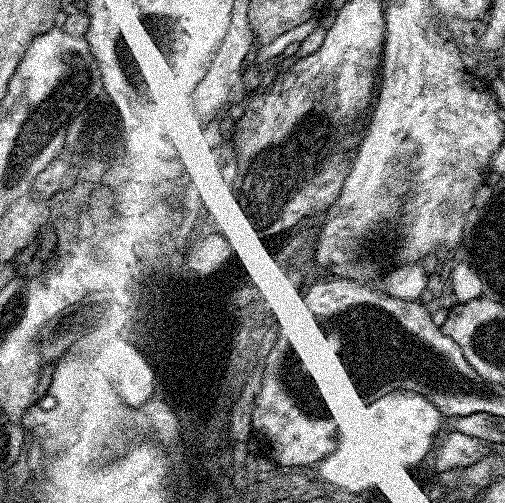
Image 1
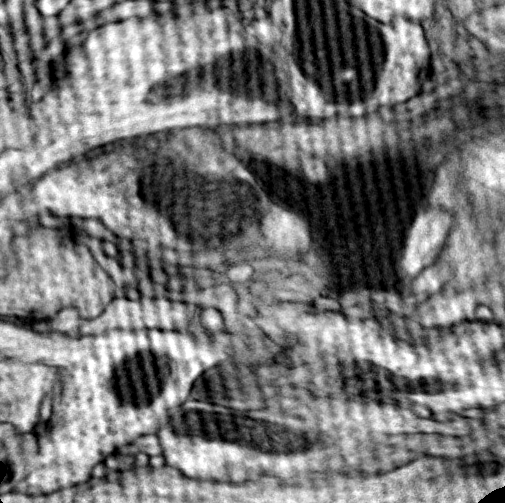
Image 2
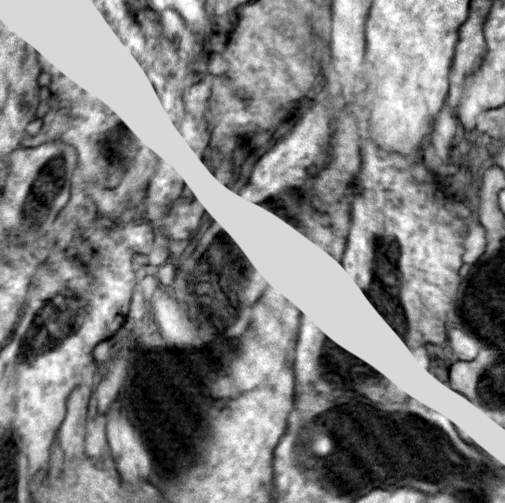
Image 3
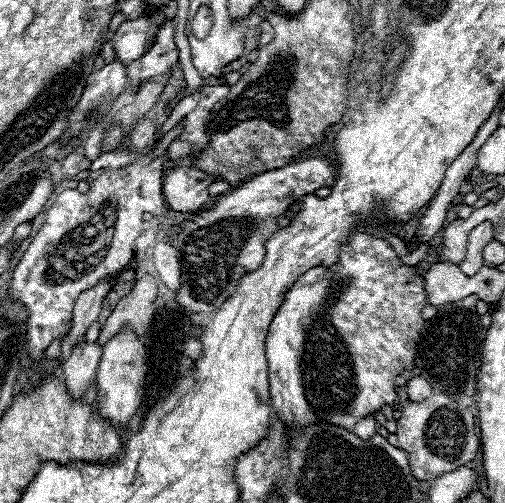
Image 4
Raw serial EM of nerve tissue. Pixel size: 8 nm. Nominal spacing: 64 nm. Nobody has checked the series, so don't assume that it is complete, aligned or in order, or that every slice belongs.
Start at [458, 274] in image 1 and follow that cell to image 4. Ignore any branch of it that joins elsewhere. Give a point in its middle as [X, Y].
[418, 389]

